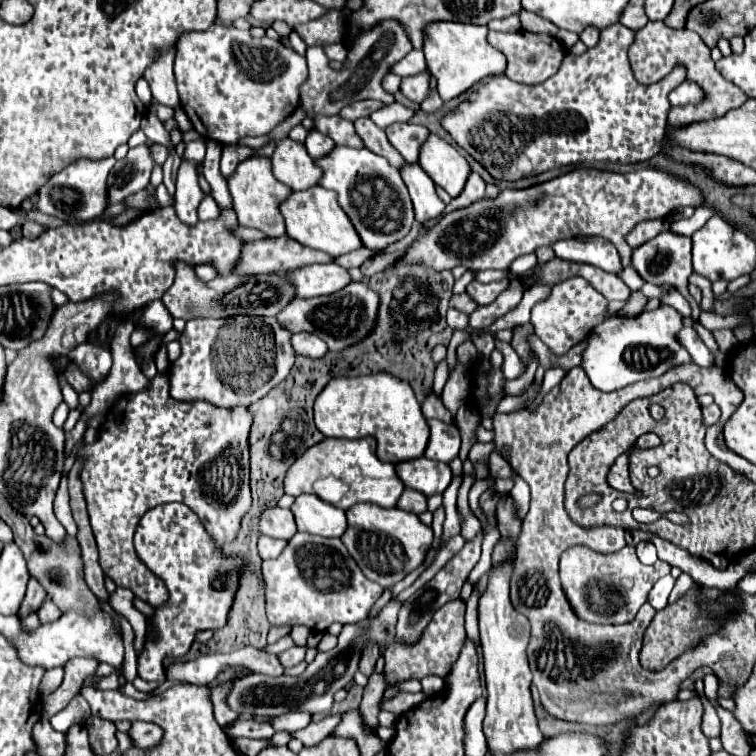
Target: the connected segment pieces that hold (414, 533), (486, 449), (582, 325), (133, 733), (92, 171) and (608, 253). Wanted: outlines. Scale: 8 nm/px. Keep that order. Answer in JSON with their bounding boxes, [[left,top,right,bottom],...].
[[342,503,434,589],[469,442,494,465],[532,277,608,357],[128,721,162,749],[38,159,116,219],[552,239,624,275]]

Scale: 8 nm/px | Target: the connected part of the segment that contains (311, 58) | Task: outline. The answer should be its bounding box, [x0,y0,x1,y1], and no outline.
[300,19,412,119]

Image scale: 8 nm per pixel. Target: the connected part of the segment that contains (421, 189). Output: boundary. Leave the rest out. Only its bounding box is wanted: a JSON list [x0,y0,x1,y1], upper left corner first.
[402,165,446,225]

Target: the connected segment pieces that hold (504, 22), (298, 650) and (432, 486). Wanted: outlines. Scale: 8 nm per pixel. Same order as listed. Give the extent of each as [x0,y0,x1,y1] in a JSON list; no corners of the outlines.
[[488,15,520,31],[278,647,306,669],[396,457,452,495]]

